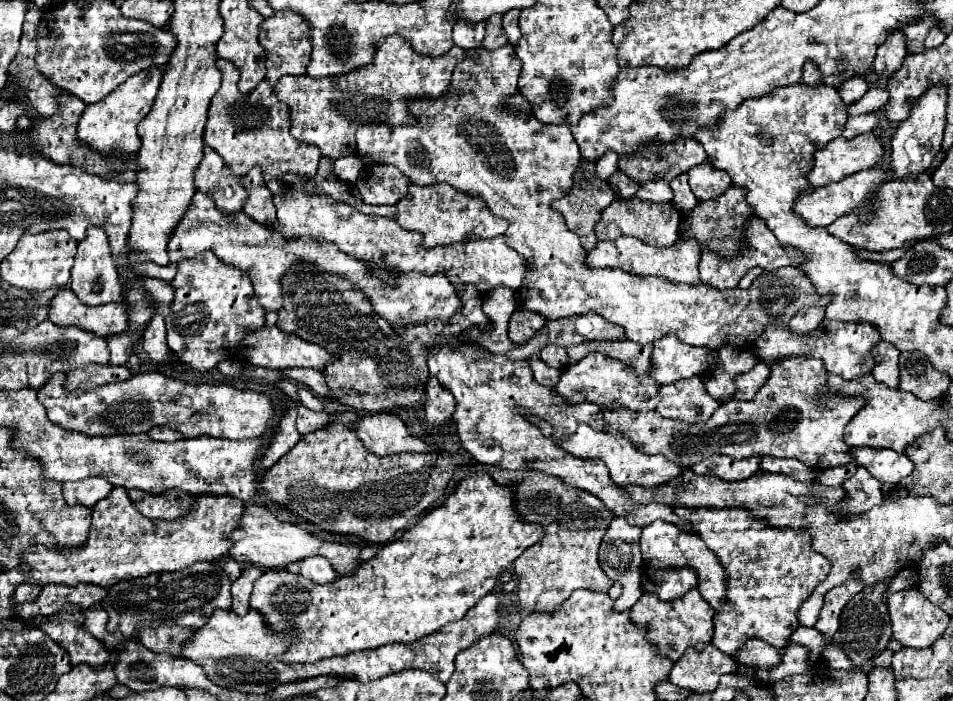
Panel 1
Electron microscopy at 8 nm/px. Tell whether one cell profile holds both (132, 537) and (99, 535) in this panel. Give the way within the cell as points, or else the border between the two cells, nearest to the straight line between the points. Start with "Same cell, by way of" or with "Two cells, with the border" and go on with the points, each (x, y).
Same cell, by way of (124, 538), (113, 532)

